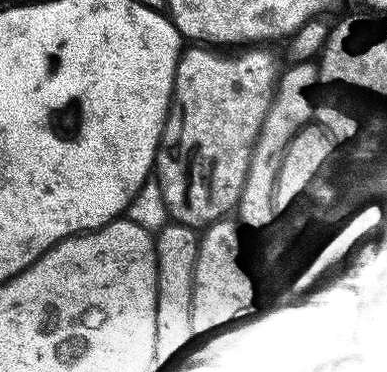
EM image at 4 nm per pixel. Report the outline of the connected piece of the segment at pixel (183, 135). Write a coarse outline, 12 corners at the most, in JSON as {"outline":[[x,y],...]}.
{"outline":[[190,47],[156,178],[169,216],[235,208],[280,64]]}

